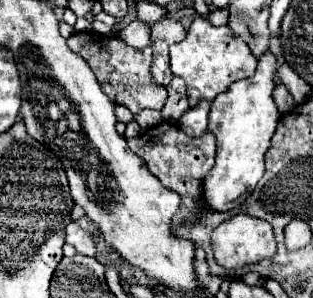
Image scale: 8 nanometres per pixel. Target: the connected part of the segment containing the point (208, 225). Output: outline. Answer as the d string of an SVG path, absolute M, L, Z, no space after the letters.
M160 122L158 126L146 130L142 136L128 140L128 146L132 152L136 152L150 168L150 172L170 190L178 192L182 202L180 202L180 210L172 217L171 232L178 238L186 238L190 240L194 246L198 248L206 248L208 250L208 240L210 240L210 232L224 220L228 220L232 216L232 212L226 214L218 214L218 212L206 212L206 209L200 208L200 182L202 178L210 172L212 164L214 164L214 154L216 154L216 140L210 132L206 132L204 136L198 138L190 138L186 134L182 134L176 124L170 122Z

